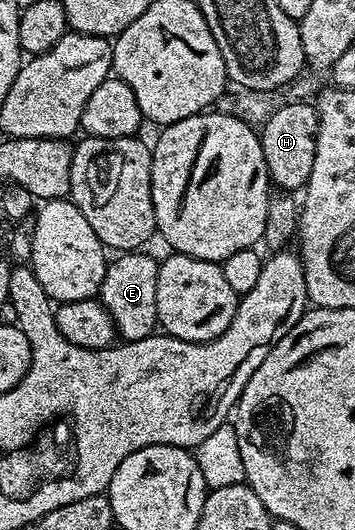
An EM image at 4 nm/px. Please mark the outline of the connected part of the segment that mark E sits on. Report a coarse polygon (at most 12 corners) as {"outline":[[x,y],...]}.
{"outline":[[124,252],[106,265],[97,299],[123,341],[159,327],[157,259]]}

